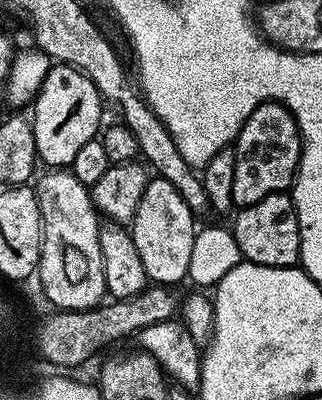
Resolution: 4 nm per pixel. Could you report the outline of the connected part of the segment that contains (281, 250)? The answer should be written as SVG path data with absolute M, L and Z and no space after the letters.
M291 194L271 195L266 201L258 201L258 205L243 208L239 214L235 216L234 234L237 249L247 262L263 267L295 267L301 262L304 242Z

